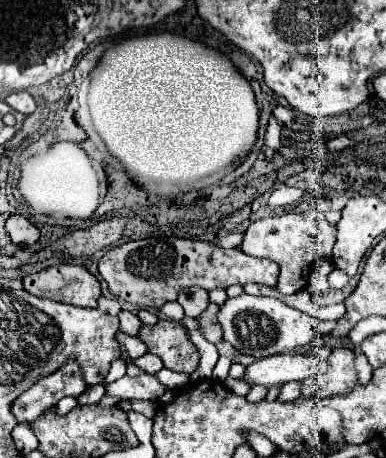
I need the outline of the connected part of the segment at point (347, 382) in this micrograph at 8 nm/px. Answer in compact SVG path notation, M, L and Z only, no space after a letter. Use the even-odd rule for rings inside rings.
M338 346L332 350L328 358L328 372L316 374L302 384L302 398L310 400L314 396L336 396L348 394L352 386L358 382L358 374L354 370L356 352L346 346Z

